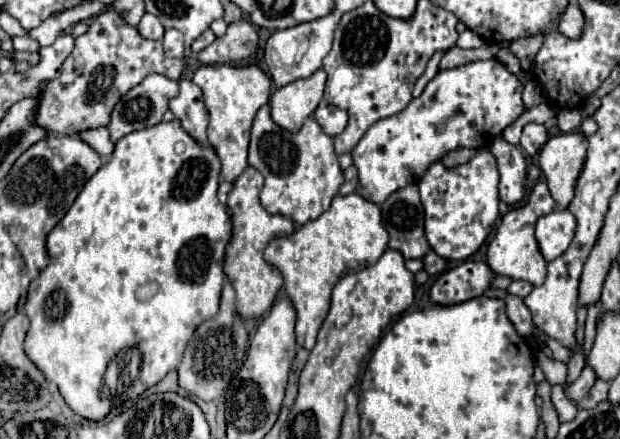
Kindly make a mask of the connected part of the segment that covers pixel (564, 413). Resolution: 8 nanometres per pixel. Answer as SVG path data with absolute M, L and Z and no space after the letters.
M554 386L552 388L552 402L558 410L558 416L560 416L560 422L570 422L576 418L576 412L578 412L578 406L572 404L564 394L562 394L562 386Z

